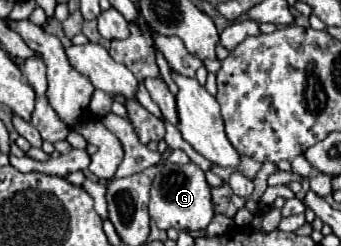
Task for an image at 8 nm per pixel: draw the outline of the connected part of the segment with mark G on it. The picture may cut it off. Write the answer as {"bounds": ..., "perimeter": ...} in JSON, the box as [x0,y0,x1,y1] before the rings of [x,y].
{"bounds":[149,162,215,230],"perimeter":[[[187,162],[183,166],[165,164],[163,170],[153,178],[149,216],[161,230],[205,230],[215,216],[211,186],[205,180],[205,172],[195,162]]]}

